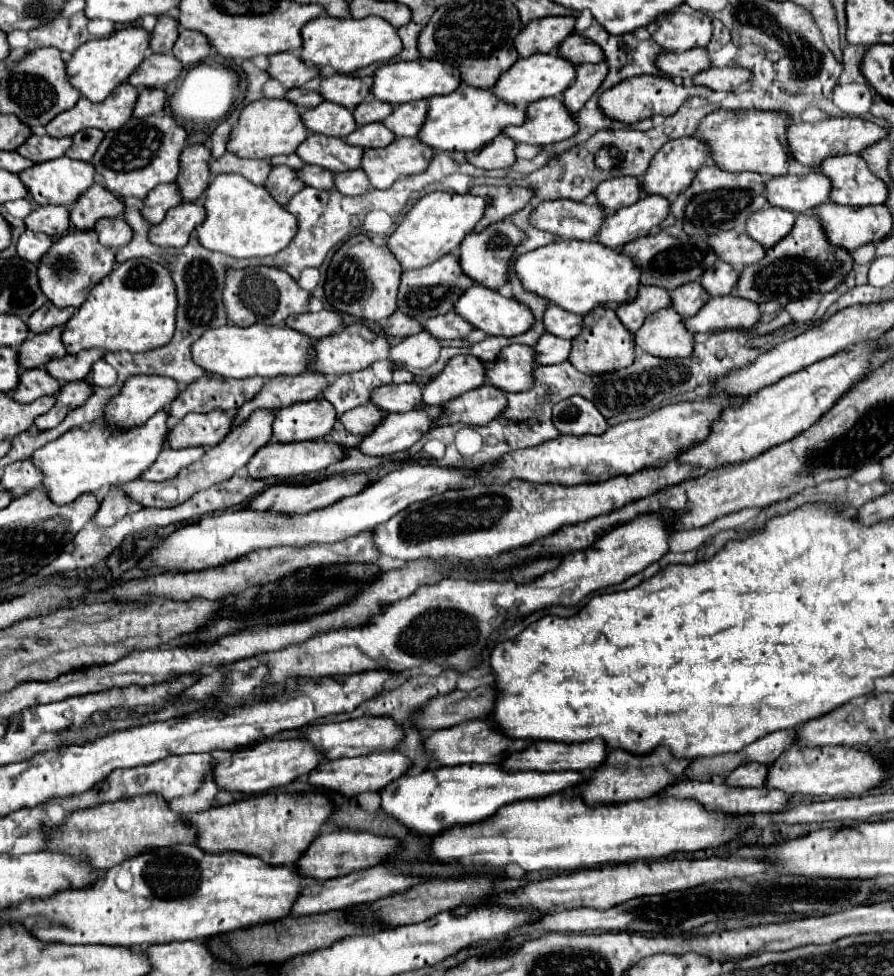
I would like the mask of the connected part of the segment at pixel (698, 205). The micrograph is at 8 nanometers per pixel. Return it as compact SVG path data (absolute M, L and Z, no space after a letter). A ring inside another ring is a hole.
M704 165L696 171L692 185L682 191L672 203L670 213L682 225L688 235L712 235L716 231L728 231L742 227L744 221L756 211L766 207L764 197L764 177L744 171L744 173L726 173L716 165Z

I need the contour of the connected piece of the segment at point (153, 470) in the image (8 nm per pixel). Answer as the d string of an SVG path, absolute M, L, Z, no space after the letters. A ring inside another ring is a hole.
M164 447L158 455L158 459L148 467L142 475L142 479L148 481L168 481L172 479L180 469L192 465L204 455L202 447L188 447L188 449L170 449Z

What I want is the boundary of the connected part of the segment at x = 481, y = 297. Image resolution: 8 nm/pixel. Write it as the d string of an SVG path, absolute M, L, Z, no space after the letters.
M472 285L468 291L464 291L464 295L456 301L454 311L462 319L466 319L472 327L482 329L484 333L488 333L492 337L514 337L514 335L528 331L528 327L532 327L532 323L534 323L534 317L528 307L524 307L522 303L518 303L512 297L502 297L496 291L482 287L482 285Z

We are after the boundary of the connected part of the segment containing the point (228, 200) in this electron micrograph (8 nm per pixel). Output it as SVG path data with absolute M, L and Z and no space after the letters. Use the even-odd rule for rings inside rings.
M214 175L204 191L202 205L206 219L196 227L196 239L208 251L230 257L266 257L280 253L296 235L296 219L264 187L252 185L242 175Z

